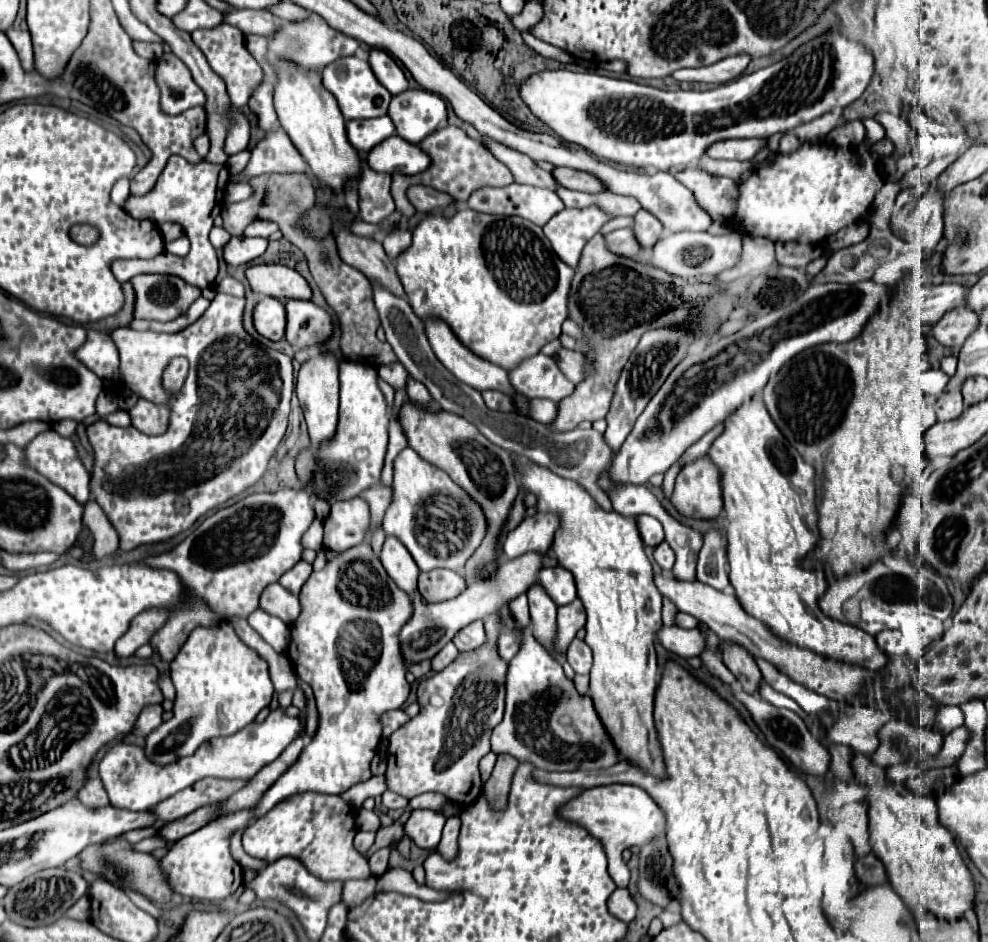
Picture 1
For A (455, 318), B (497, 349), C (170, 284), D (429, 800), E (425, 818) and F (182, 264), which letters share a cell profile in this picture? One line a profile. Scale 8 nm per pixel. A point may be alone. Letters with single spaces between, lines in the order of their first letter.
A B
C
D
E
F

